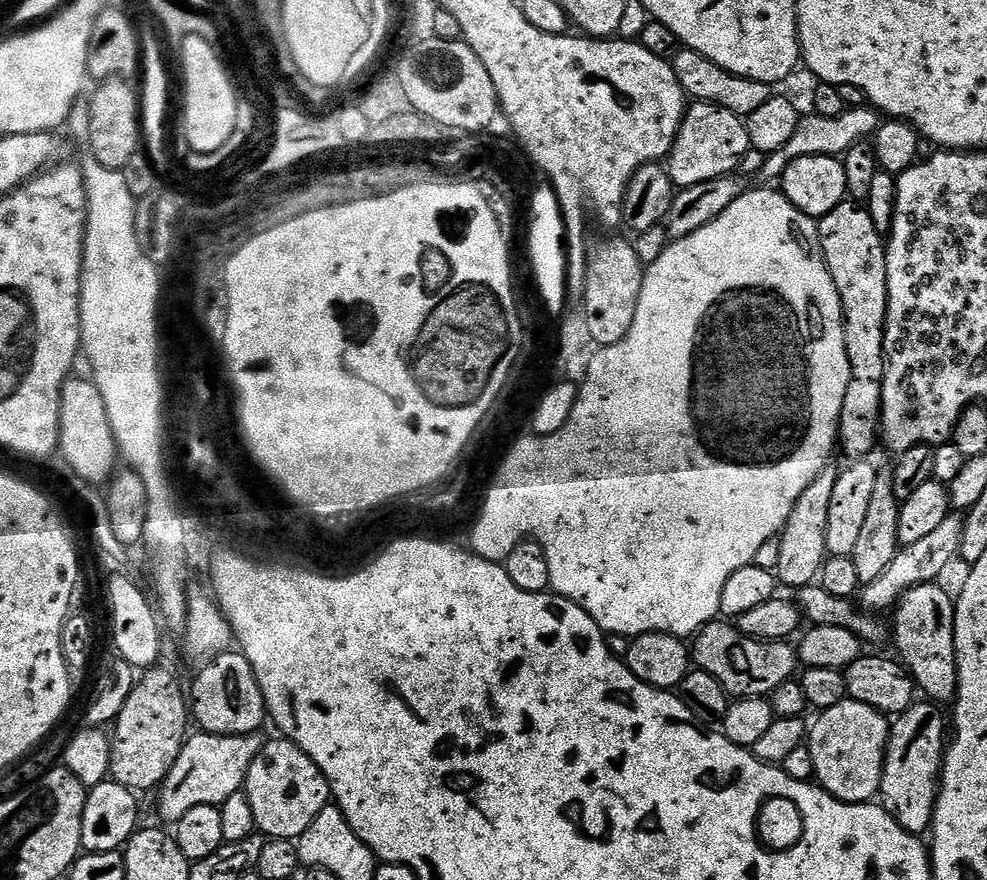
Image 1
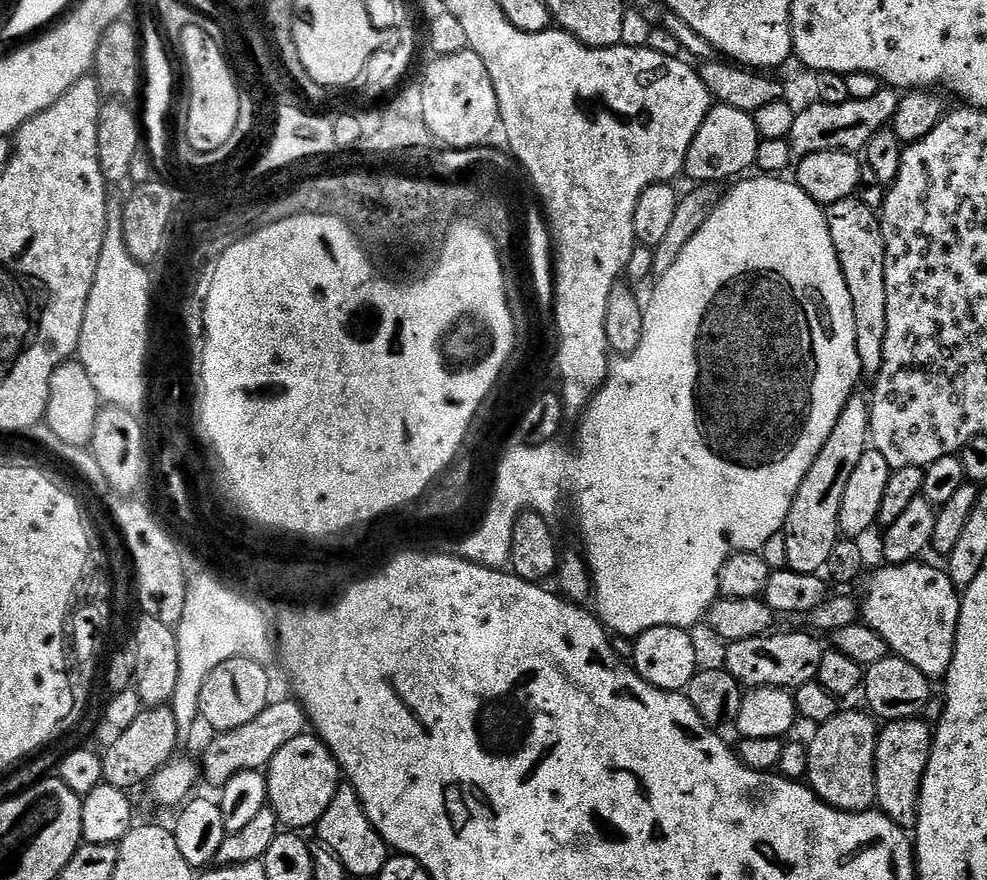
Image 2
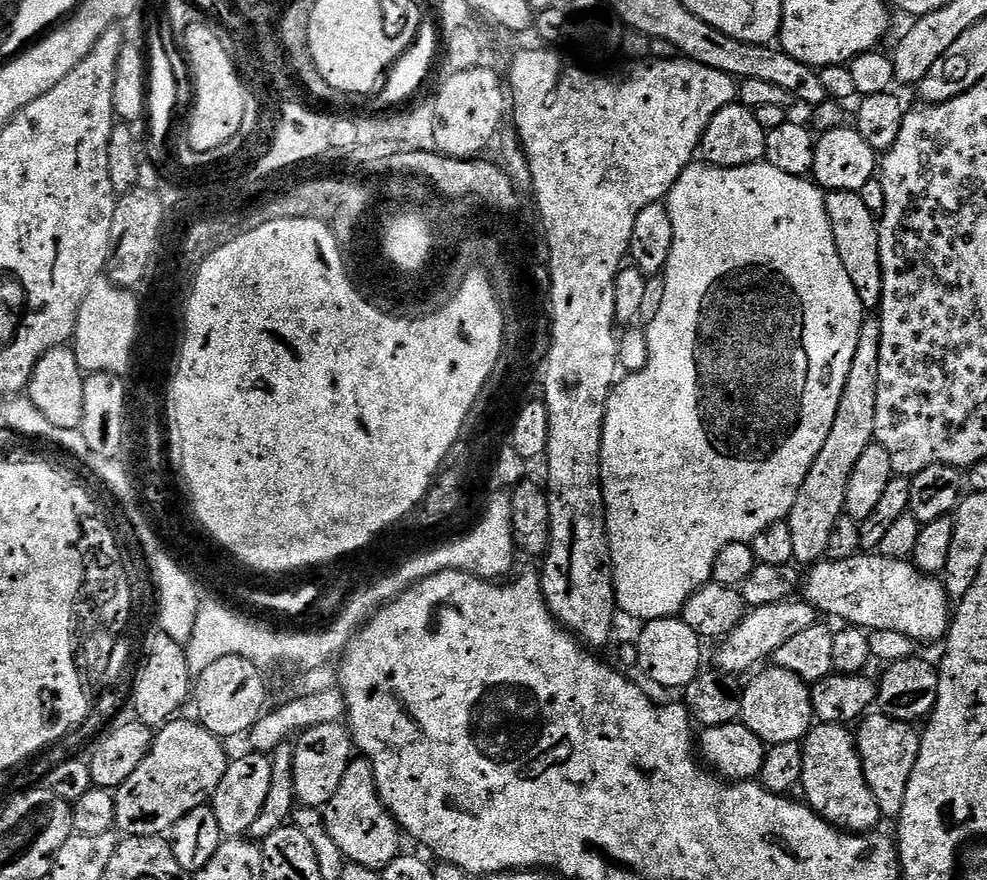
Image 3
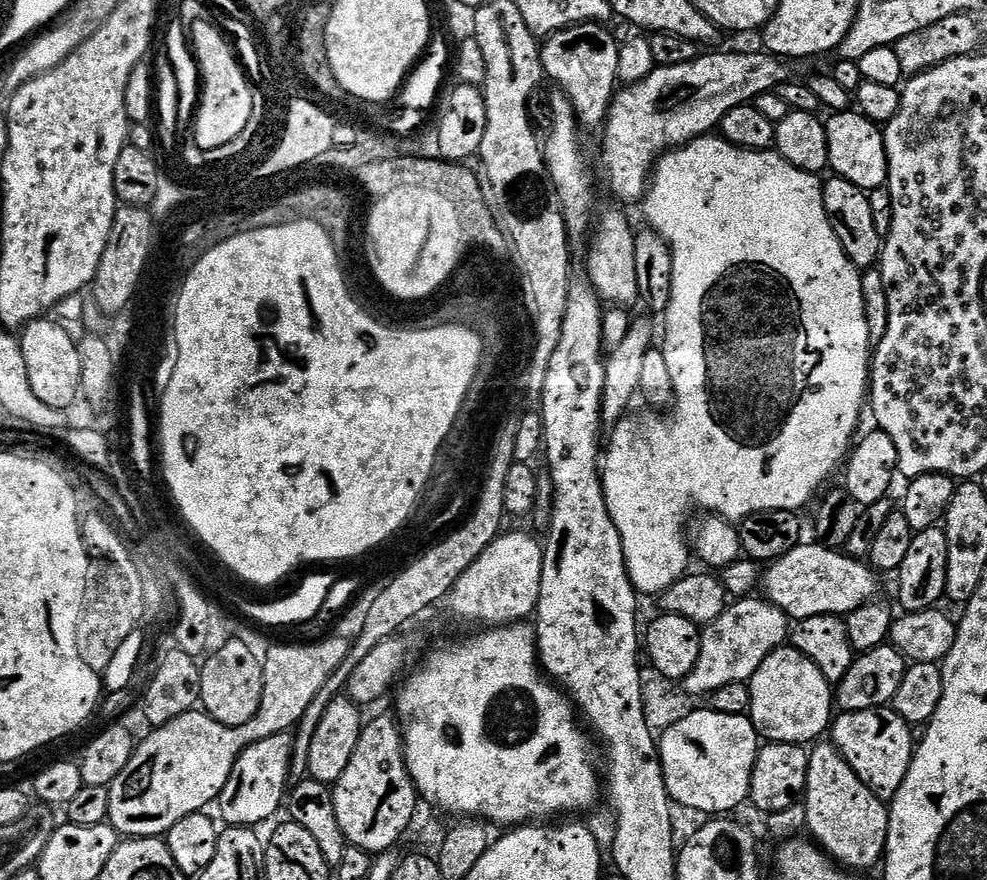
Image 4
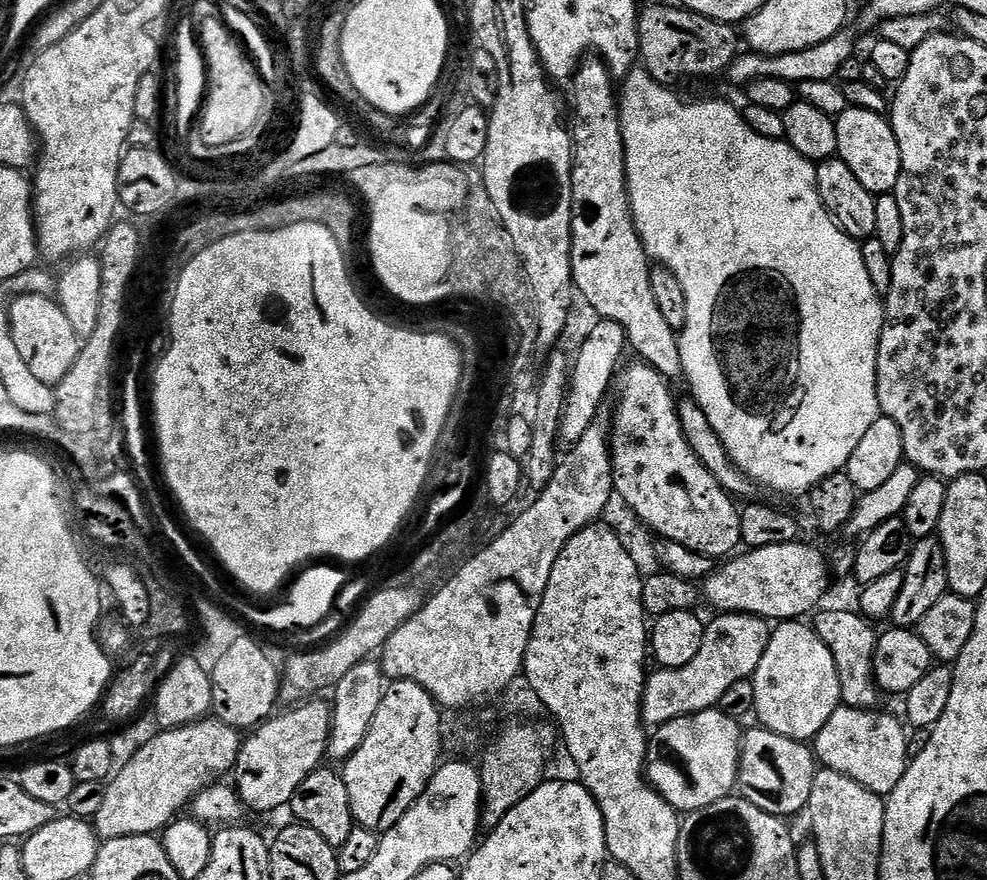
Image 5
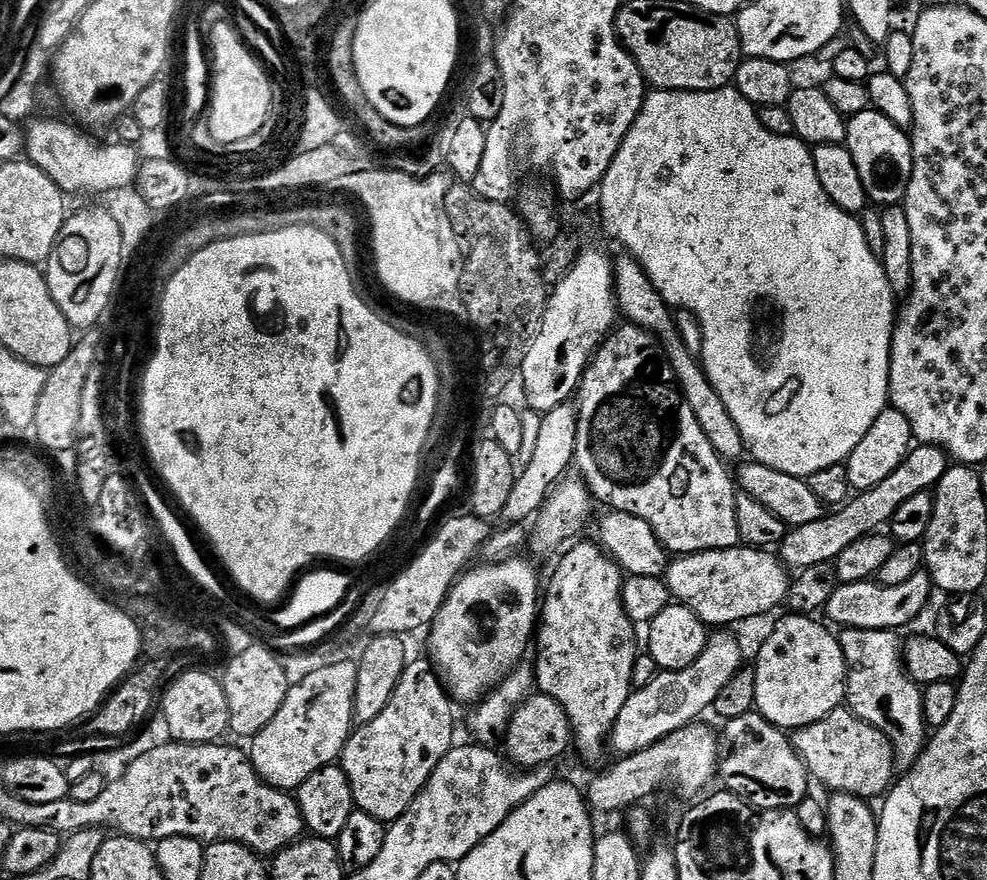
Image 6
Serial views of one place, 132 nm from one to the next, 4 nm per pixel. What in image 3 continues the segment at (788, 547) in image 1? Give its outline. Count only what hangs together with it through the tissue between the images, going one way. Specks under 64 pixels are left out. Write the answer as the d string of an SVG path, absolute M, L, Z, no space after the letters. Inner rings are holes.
M876 318L865 319L858 334L854 362L850 362L850 374L846 374L846 386L842 386L834 426L830 426L830 434L826 442L822 442L822 450L818 450L818 458L814 458L814 466L810 466L810 474L806 474L806 482L802 482L802 490L798 490L798 498L794 498L794 506L788 515L787 524L794 545L793 561L797 565L811 566L827 557L830 534L834 534L834 526L845 515L846 486L850 486L850 474L854 474L854 465L858 463L858 458L862 458L866 446L876 439L878 358L881 354L880 321Z

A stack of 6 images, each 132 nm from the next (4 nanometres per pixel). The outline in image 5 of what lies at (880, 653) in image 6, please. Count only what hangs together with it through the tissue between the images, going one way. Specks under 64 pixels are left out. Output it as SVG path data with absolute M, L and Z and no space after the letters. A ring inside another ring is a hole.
M836 608L833 612L819 612L815 613L817 616L816 620L814 619L814 627L818 638L822 638L830 654L834 654L834 666L838 666L841 701L850 708L875 709L878 689L872 673L872 663L876 649L877 629L872 629L875 627L856 610L843 612L842 609Z

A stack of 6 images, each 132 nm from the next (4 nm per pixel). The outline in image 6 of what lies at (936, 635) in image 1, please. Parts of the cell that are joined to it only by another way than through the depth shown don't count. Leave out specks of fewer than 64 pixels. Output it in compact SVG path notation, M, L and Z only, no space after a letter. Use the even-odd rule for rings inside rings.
M737 546L713 552L695 552L693 556L673 559L669 563L666 579L673 601L694 610L702 623L732 626L728 624L752 620L763 612L774 611L779 604L781 607L788 598L790 572L779 555L771 551Z

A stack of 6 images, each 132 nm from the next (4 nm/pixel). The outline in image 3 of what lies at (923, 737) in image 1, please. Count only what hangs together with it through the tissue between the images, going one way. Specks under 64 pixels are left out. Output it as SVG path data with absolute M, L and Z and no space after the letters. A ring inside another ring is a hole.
M869 714L858 724L858 747L864 777L880 807L881 817L899 818L906 802L906 786L914 774L914 762L918 762L921 733L915 732L906 720L895 720L883 714Z

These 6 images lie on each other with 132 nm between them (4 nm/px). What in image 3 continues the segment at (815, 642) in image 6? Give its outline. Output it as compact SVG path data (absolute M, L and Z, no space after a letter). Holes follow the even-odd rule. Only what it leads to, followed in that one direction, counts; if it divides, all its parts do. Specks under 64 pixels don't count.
M768 666L760 671L751 677L753 680L749 684L743 685L740 720L750 730L754 730L754 734L758 734L758 738L764 741L765 745L803 741L808 731L814 727L811 687L790 670Z

